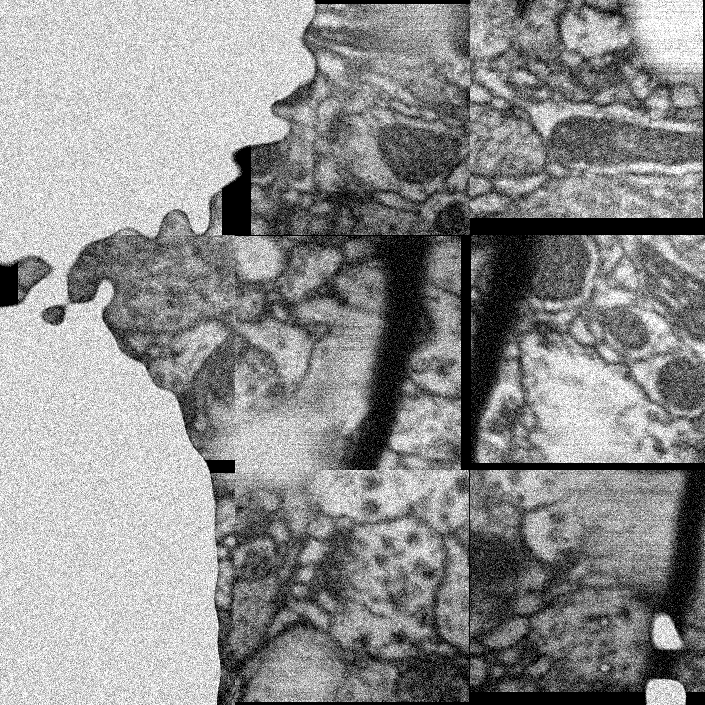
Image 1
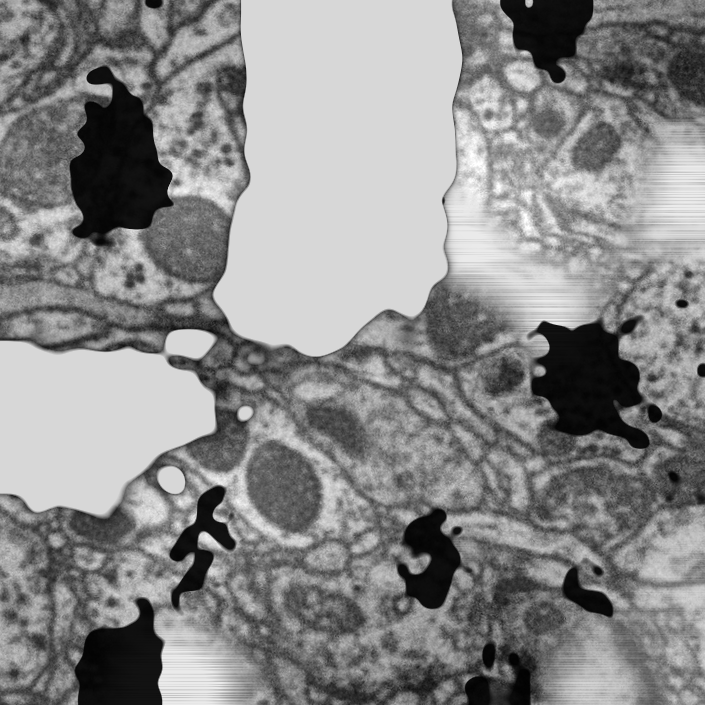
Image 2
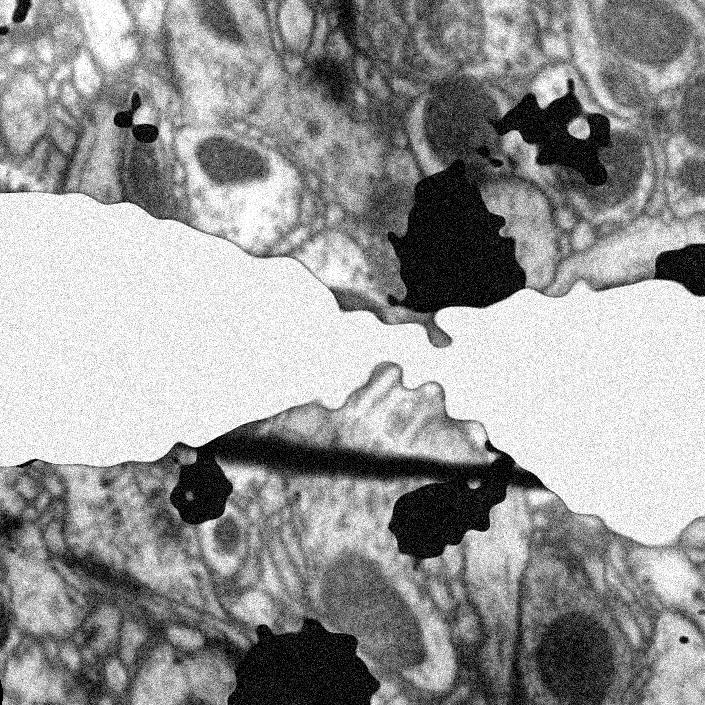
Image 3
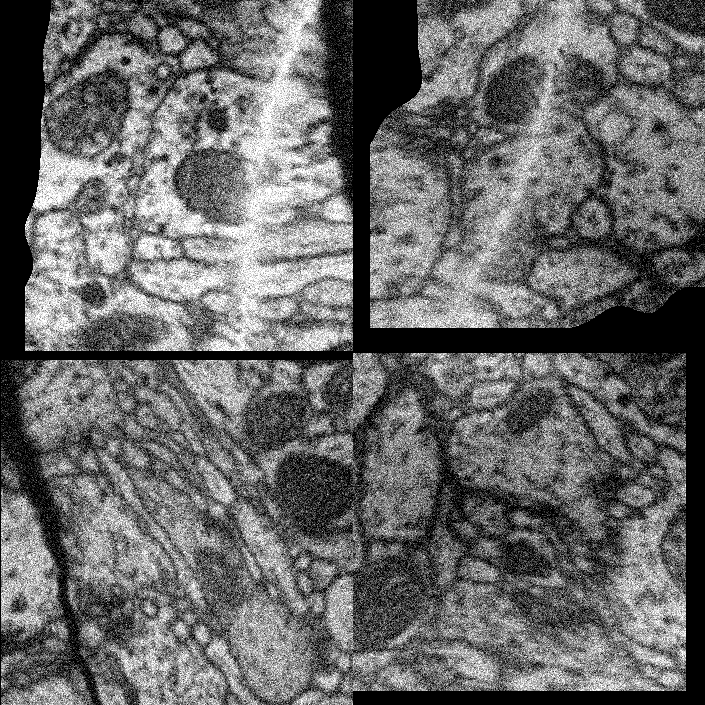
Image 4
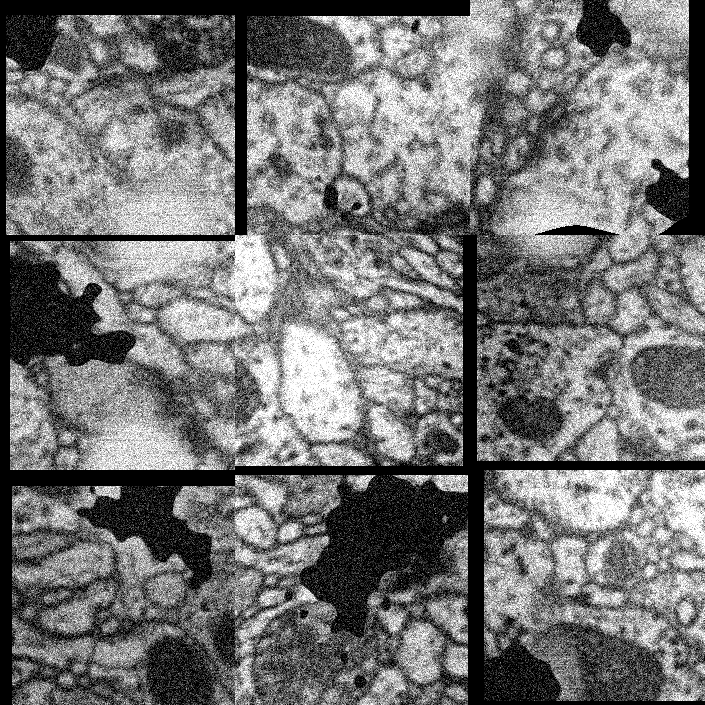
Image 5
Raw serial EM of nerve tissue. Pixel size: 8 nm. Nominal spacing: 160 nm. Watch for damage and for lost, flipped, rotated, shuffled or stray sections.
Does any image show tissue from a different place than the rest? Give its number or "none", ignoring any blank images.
3

